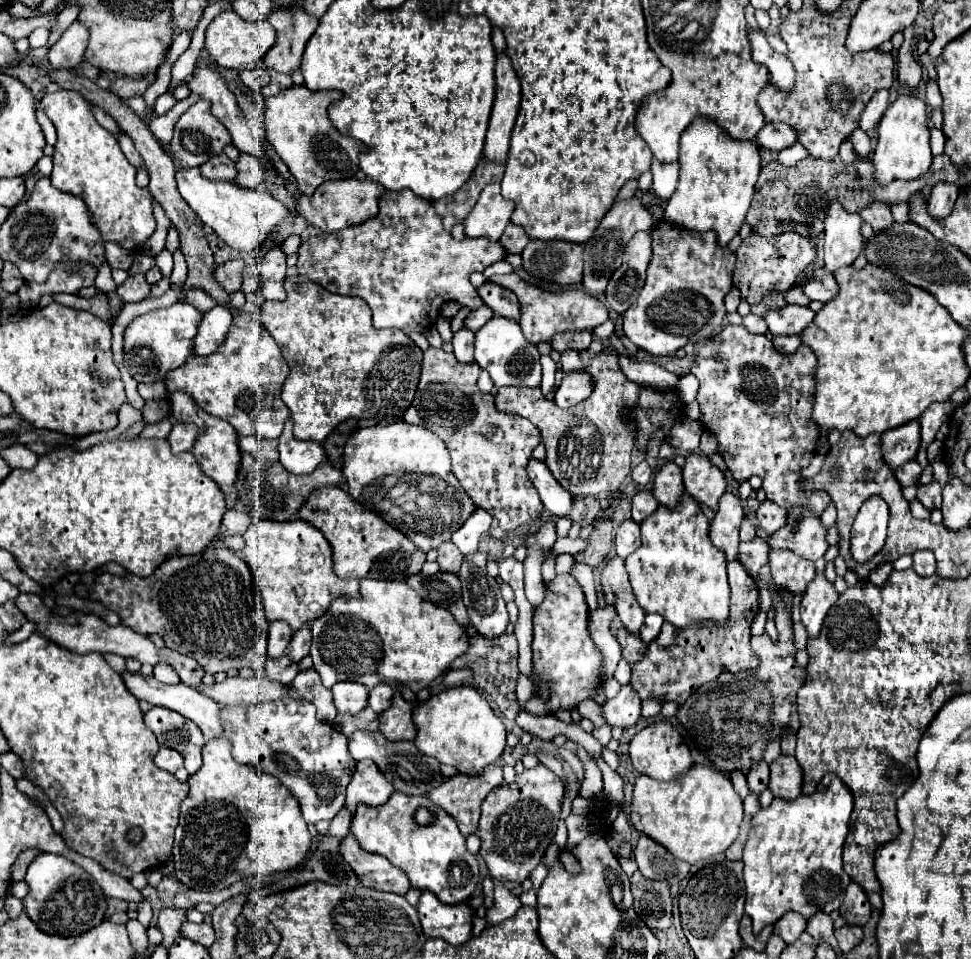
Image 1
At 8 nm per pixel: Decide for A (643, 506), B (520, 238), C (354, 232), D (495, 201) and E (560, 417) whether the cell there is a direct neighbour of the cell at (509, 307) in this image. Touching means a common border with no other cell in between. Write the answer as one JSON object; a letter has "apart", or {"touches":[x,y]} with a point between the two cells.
{"A":"apart","B":"apart","C":{"touches":[479,296]},"D":"apart","E":"apart"}

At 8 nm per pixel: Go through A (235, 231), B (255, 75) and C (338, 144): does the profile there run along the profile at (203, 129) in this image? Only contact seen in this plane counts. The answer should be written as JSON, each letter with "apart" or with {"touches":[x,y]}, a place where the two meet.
{"A":{"touches":[177,159]},"B":"apart","C":"apart"}

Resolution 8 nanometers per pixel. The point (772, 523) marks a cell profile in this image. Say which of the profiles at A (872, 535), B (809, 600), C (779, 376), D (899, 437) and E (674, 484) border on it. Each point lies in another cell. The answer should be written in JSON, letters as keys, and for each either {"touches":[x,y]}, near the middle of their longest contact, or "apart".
{"A":"apart","B":"apart","C":{"touches":[777,504]},"D":"apart","E":"apart"}

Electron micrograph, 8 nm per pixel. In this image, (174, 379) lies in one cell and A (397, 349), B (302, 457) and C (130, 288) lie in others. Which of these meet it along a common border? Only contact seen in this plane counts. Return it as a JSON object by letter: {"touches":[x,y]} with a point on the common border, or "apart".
{"A":{"touches":[284,359]},"B":{"touches":[283,428]},"C":"apart"}

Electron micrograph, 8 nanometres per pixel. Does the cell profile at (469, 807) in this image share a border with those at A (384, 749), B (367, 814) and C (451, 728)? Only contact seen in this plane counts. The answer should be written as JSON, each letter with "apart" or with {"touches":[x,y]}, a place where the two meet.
{"A":{"touches":[435,787]},"B":{"touches":[447,813]},"C":{"touches":[480,774]}}

